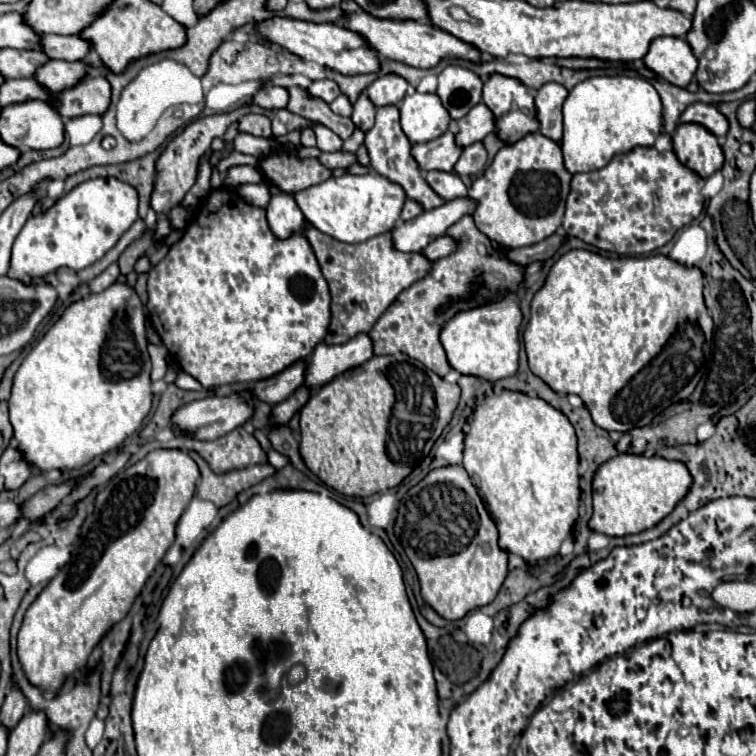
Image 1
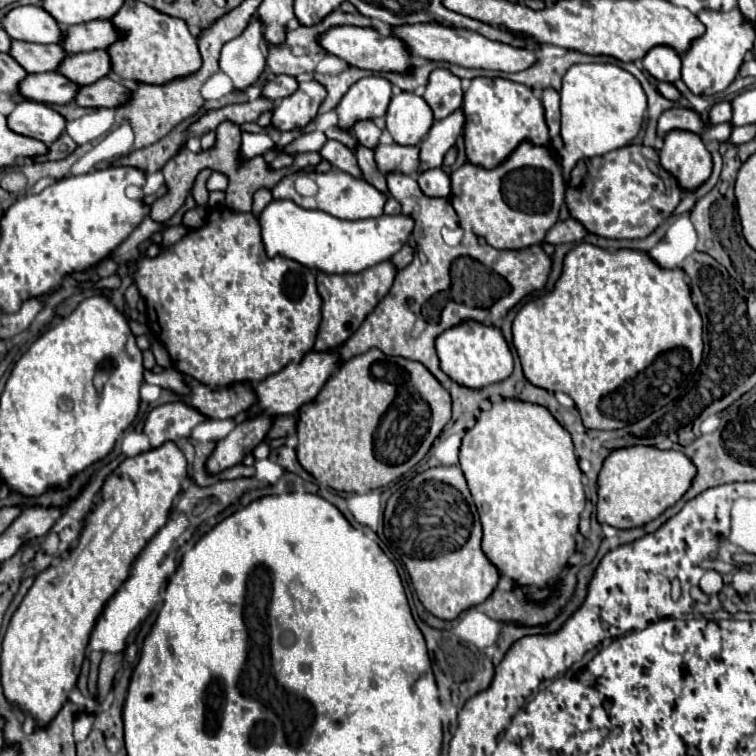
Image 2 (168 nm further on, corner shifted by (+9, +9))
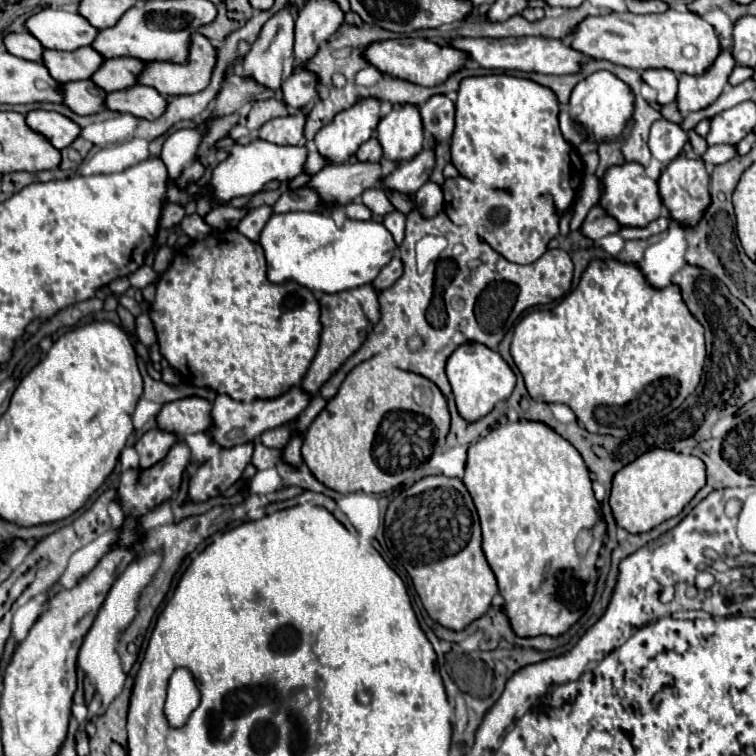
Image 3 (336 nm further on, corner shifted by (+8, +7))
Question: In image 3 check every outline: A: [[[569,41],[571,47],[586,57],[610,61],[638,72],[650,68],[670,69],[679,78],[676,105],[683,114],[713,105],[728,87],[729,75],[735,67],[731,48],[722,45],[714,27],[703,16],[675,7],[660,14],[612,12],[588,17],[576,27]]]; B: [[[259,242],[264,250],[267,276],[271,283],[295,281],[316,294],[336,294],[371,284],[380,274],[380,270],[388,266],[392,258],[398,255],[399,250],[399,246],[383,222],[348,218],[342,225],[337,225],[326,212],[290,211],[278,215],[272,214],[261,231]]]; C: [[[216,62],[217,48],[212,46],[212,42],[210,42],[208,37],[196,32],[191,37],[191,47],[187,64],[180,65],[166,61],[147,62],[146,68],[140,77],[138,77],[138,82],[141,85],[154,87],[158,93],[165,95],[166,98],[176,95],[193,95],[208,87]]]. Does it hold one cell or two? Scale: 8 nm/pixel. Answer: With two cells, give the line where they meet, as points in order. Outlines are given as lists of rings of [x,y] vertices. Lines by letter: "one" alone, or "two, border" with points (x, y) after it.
A: two, border (722, 45), (717, 57), (705, 72), (700, 75), (683, 73), (678, 77)
B: one
C: one

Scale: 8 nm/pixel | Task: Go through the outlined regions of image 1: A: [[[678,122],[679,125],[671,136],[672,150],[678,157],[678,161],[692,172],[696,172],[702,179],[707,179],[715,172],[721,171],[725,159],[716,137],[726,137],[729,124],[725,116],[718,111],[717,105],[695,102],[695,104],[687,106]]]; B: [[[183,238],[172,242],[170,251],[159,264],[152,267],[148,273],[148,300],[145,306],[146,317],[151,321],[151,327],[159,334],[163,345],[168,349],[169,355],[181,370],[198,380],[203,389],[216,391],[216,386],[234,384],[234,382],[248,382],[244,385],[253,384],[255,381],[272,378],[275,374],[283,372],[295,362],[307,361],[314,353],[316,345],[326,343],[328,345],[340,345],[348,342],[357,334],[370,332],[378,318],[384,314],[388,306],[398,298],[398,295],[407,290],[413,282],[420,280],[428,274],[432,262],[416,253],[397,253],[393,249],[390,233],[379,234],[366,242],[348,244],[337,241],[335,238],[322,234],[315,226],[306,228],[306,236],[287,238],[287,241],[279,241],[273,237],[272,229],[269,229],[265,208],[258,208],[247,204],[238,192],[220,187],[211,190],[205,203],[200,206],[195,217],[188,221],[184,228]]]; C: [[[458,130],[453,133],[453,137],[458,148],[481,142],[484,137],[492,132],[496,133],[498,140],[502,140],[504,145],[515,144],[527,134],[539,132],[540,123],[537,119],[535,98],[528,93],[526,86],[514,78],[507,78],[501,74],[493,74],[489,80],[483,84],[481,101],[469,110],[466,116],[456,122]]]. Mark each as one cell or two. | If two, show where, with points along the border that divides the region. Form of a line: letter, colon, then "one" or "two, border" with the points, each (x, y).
A: two, border (679, 125), (683, 123), (699, 124), (715, 137)
B: two, border (306, 236), (330, 295), (330, 322), (326, 335), (322, 340), (323, 342)
C: two, border (480, 101), (489, 109), (495, 131)

